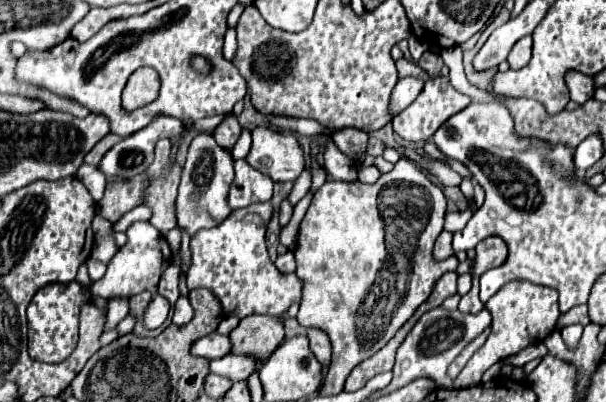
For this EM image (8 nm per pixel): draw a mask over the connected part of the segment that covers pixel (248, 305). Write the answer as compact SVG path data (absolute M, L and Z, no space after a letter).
M258 203L246 209L236 209L232 211L220 225L212 229L202 229L198 235L190 239L190 267L188 267L188 279L186 285L188 289L208 289L216 295L216 299L222 305L222 315L224 317L238 317L244 319L252 313L258 315L272 315L272 317L282 317L292 303L300 303L302 299L302 279L298 279L296 273L284 275L276 269L272 259L268 257L266 251L266 225L272 217L272 205L270 203Z

